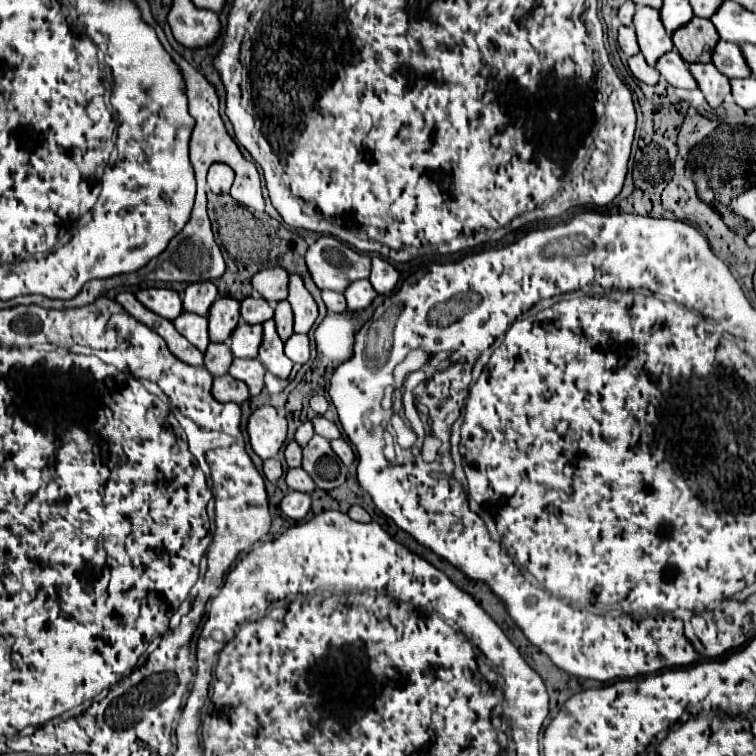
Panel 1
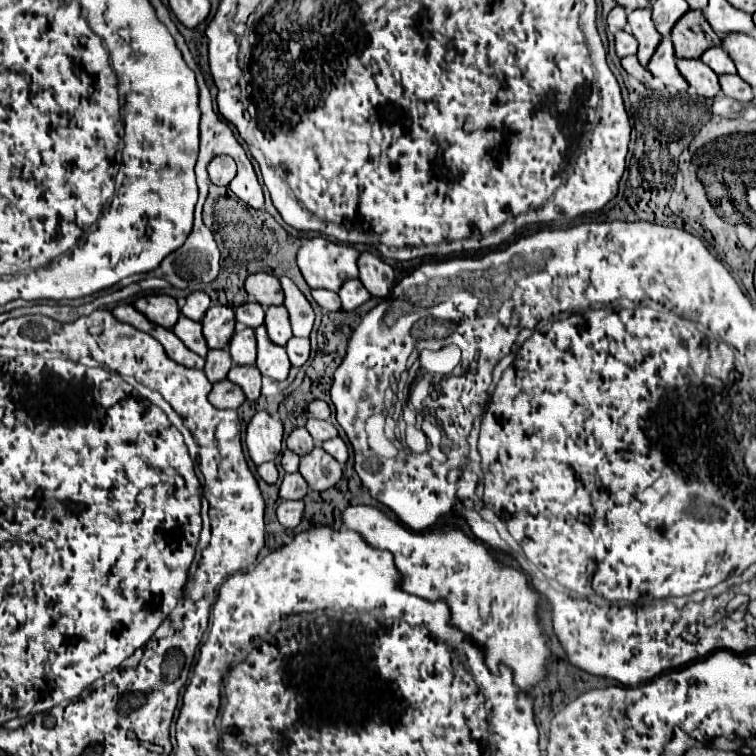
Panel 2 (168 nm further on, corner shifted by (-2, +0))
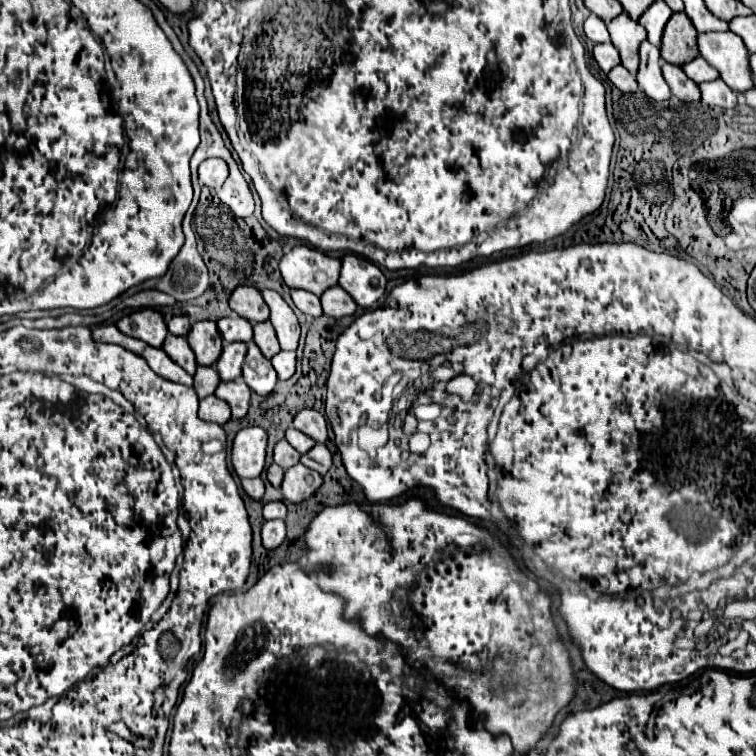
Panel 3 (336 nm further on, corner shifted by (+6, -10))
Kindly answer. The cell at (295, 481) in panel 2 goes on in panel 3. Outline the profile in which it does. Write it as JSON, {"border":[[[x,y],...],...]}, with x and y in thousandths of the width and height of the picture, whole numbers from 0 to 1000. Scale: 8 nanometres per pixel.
{"border":[[[353,664],[348,669],[348,688],[374,688],[380,683],[380,672],[374,664]]]}

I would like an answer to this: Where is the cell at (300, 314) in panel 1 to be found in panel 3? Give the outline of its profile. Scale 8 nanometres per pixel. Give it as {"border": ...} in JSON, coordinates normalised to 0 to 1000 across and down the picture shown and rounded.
{"border":[[[348,384],[348,397],[353,399],[358,418],[356,426],[361,429],[372,463],[393,463],[396,455],[396,426],[390,413],[380,405],[380,399],[372,394],[364,384]]]}

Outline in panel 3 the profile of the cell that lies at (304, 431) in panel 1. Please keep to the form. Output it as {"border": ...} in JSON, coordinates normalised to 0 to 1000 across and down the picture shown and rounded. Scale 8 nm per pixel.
{"border":[[[372,582],[372,585],[366,585],[366,590],[364,590],[361,611],[369,614],[374,622],[380,622],[380,619],[385,619],[385,616],[390,616],[390,614],[396,611],[396,603],[398,603],[398,601],[396,601],[380,582]]]}

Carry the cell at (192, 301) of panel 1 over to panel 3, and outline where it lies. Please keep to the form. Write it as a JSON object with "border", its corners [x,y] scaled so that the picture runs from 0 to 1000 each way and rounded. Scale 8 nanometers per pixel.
{"border":[[[229,418],[224,426],[221,426],[221,434],[226,442],[231,444],[247,444],[253,429],[250,429],[250,421],[247,418]]]}

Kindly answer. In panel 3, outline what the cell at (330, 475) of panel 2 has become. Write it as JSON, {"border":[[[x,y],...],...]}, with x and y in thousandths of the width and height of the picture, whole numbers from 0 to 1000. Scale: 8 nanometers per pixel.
{"border":[[[393,614],[377,622],[374,638],[372,638],[372,651],[374,659],[382,664],[401,664],[409,656],[414,656],[414,651],[427,640],[427,632],[422,627],[417,627],[414,622],[406,622],[406,616]]]}

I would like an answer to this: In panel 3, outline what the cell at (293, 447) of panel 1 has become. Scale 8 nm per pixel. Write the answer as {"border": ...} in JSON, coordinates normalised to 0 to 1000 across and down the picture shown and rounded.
{"border":[[[358,614],[358,616],[353,619],[353,635],[358,638],[358,643],[369,646],[369,643],[372,643],[372,635],[374,635],[374,619],[366,616],[366,614]]]}

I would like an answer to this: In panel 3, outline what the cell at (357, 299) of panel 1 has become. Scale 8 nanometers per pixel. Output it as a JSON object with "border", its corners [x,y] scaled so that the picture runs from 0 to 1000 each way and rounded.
{"border":[[[438,378],[425,389],[425,405],[427,415],[438,421],[454,421],[464,418],[472,410],[470,397],[451,381],[451,378]]]}

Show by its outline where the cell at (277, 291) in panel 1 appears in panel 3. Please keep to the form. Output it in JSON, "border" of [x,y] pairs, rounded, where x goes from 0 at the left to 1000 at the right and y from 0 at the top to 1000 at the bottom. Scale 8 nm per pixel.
{"border":[[[313,378],[303,392],[303,405],[332,429],[353,423],[353,402],[348,399],[345,386],[335,378]]]}

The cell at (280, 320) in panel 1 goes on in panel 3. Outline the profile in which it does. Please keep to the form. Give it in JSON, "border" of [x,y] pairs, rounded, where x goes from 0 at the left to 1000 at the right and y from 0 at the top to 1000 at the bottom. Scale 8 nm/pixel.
{"border":[[[356,423],[335,429],[335,452],[343,458],[343,463],[351,474],[361,474],[372,463],[369,455],[364,452],[364,437]]]}

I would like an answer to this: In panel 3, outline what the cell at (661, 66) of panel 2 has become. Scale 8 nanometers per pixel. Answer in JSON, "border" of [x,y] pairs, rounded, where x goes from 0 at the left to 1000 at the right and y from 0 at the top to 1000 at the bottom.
{"border":[[[856,53],[845,61],[845,93],[843,93],[843,111],[861,132],[885,132],[888,122],[882,119],[882,108],[874,101],[874,71],[872,63],[861,61]]]}

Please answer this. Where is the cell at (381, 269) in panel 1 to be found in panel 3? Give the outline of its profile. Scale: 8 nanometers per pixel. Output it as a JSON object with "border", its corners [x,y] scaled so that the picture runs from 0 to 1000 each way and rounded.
{"border":[[[456,336],[451,341],[448,378],[464,389],[464,394],[478,407],[491,407],[509,386],[507,360],[488,344],[470,336]]]}

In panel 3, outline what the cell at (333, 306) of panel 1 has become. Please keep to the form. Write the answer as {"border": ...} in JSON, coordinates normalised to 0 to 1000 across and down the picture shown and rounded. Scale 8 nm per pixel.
{"border":[[[385,384],[385,394],[388,394],[388,402],[406,418],[411,421],[419,421],[427,415],[425,410],[425,399],[417,389],[406,386],[406,384]]]}

